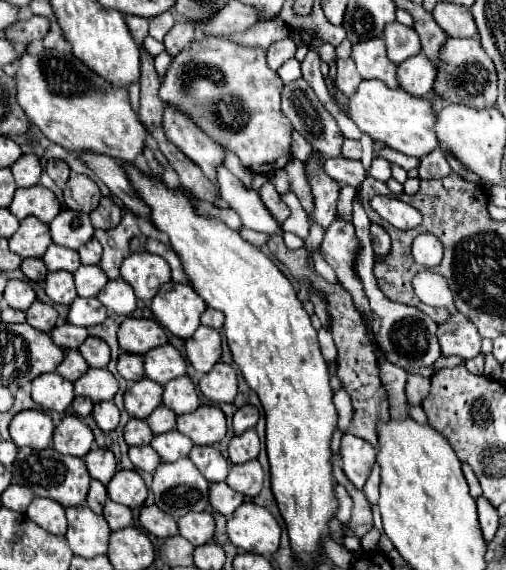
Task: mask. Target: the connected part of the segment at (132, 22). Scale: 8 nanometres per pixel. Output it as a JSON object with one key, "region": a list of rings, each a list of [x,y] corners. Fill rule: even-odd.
{"region":[[[127,16],[127,26],[131,30],[131,36],[133,40],[137,42],[137,46],[143,44],[145,36],[147,36],[147,28],[149,28],[149,20],[147,18],[141,18],[141,16]]]}

